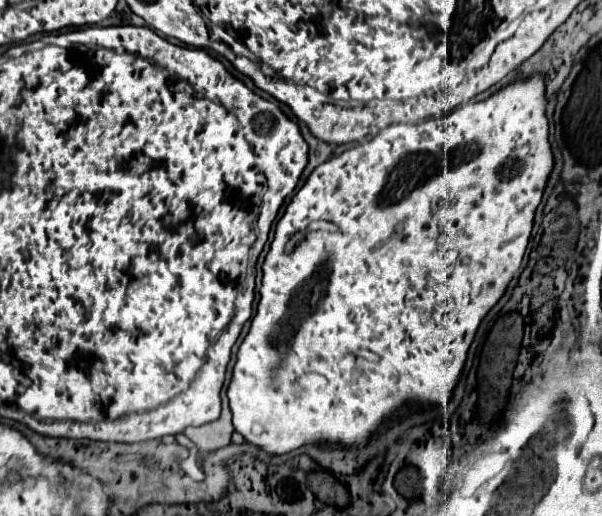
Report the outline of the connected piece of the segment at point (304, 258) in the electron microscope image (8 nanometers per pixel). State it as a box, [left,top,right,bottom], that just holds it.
[226,74,554,456]

